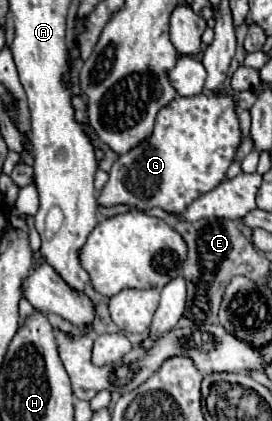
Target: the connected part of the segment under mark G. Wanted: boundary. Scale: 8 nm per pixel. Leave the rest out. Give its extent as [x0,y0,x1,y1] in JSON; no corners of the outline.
[97,91,241,213]

